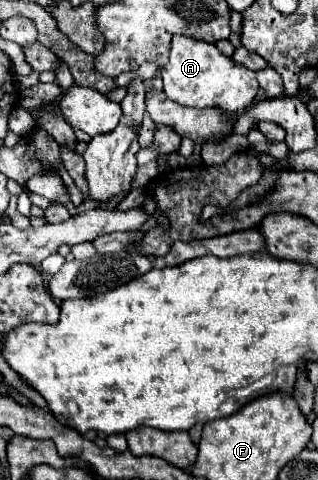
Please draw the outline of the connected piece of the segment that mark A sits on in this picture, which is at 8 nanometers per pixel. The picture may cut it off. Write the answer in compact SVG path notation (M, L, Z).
M184 35L172 37L170 59L160 69L160 73L164 79L164 95L178 105L194 109L218 107L222 113L244 113L246 107L252 107L254 97L260 89L254 71L234 63L214 43Z

